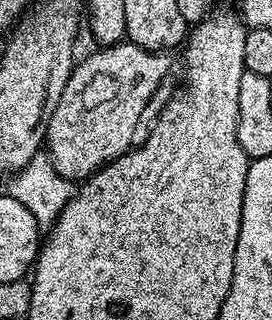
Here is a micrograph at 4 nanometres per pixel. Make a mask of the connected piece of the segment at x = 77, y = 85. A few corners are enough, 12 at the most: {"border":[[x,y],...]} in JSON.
{"border":[[128,40],[74,65],[45,133],[59,176],[133,149],[168,53]]}

